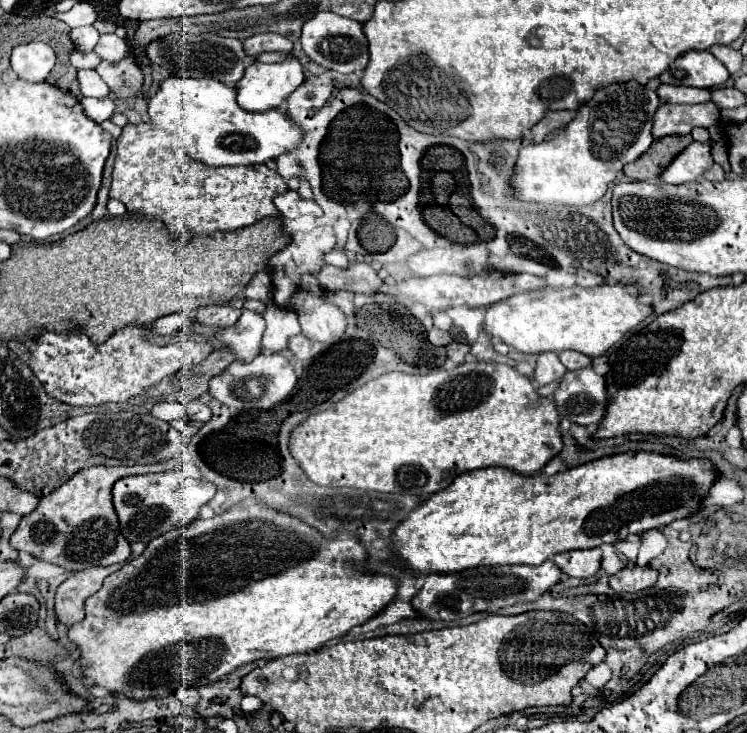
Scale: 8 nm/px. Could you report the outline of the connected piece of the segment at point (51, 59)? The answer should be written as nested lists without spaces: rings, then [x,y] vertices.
[[[44,42],[16,46],[12,52],[12,70],[18,74],[18,78],[26,82],[46,80],[55,62],[55,51]]]

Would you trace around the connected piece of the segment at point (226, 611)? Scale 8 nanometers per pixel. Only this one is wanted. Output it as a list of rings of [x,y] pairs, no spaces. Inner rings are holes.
[[[248,500],[242,506],[230,508],[228,512],[208,518],[208,520],[194,520],[190,526],[186,528],[176,528],[170,530],[158,538],[154,538],[146,550],[126,562],[118,572],[110,574],[102,588],[86,598],[86,616],[82,622],[70,626],[68,630],[68,640],[74,642],[80,650],[80,670],[82,676],[92,680],[94,686],[102,686],[104,690],[108,690],[114,696],[126,696],[132,700],[146,700],[146,698],[166,698],[170,694],[174,694],[180,686],[204,686],[204,684],[212,684],[220,678],[224,678],[226,674],[234,672],[238,666],[256,662],[258,658],[280,658],[286,654],[298,654],[298,652],[314,652],[318,650],[322,644],[326,644],[332,638],[340,638],[344,636],[350,628],[364,624],[366,620],[370,620],[374,614],[382,612],[396,594],[396,582],[392,578],[384,578],[384,576],[370,576],[364,574],[360,568],[362,560],[366,558],[366,550],[364,546],[358,542],[358,538],[350,536],[350,532],[340,532],[340,536],[336,538],[322,538],[318,534],[318,530],[310,528],[308,524],[304,524],[302,520],[288,516],[288,514],[276,514],[274,510],[270,510],[264,504],[258,504],[258,500]]]

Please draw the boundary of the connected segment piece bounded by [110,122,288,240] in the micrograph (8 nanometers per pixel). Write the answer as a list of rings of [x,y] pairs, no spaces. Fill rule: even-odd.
[[[126,124],[120,138],[118,138],[118,156],[114,162],[110,198],[120,200],[126,206],[128,214],[136,214],[140,218],[154,218],[160,220],[170,236],[180,240],[192,240],[194,236],[210,236],[214,232],[232,232],[244,226],[250,226],[262,218],[280,218],[280,210],[274,206],[274,196],[288,190],[288,184],[278,172],[270,170],[264,164],[254,166],[224,166],[212,168],[206,164],[198,164],[190,160],[180,148],[172,146],[174,138],[162,128],[154,124]]]

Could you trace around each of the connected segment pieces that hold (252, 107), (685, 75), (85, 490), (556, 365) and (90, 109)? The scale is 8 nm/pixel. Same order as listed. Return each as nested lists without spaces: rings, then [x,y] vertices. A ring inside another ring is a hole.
[[[286,52],[286,58],[276,64],[252,62],[246,68],[244,78],[240,82],[236,82],[238,104],[250,112],[266,112],[270,108],[278,108],[288,98],[288,94],[294,92],[302,82],[304,82],[304,68],[292,52]]]
[[[688,50],[678,56],[670,68],[660,76],[666,84],[694,86],[694,88],[714,88],[728,80],[726,66],[720,64],[708,50]]]
[[[168,460],[156,466],[92,466],[80,470],[66,484],[44,496],[34,512],[22,518],[20,526],[10,536],[10,546],[28,552],[44,562],[58,564],[70,572],[86,570],[90,566],[122,564],[130,556],[130,544],[120,534],[118,516],[112,506],[114,482],[130,474],[170,470],[174,468],[174,464],[176,460]]]
[[[542,352],[536,360],[536,372],[534,372],[532,380],[536,386],[544,386],[544,384],[550,384],[554,380],[560,380],[564,374],[566,374],[566,368],[560,362],[558,354]]]
[[[102,98],[102,100],[82,100],[80,102],[84,108],[84,114],[94,120],[94,122],[102,122],[102,120],[110,120],[114,114],[114,100]]]

